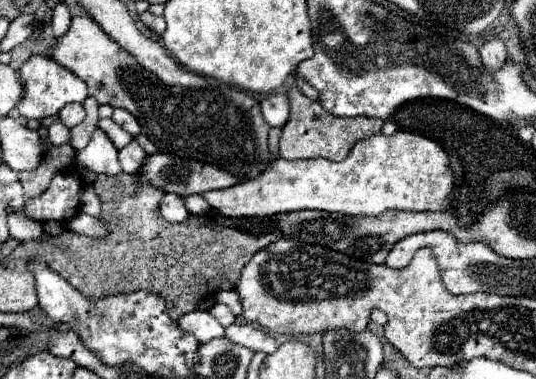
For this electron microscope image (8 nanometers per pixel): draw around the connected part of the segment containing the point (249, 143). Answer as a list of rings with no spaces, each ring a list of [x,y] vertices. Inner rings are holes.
[[[73,17],[71,29],[65,37],[57,39],[55,43],[53,59],[61,63],[63,67],[71,69],[77,77],[81,77],[87,83],[89,95],[95,97],[101,105],[121,107],[131,111],[141,127],[143,135],[149,137],[151,143],[157,145],[161,153],[171,153],[177,157],[189,157],[197,161],[205,161],[209,165],[215,165],[219,169],[225,169],[227,173],[239,177],[239,181],[257,179],[269,165],[275,161],[275,157],[269,153],[267,137],[269,137],[269,125],[265,123],[261,115],[259,101],[253,99],[247,91],[227,85],[221,81],[213,81],[211,87],[205,89],[183,89],[183,87],[167,87],[157,75],[147,73],[131,53],[121,49],[113,39],[107,39],[107,35],[99,29],[99,25],[89,17]]]

